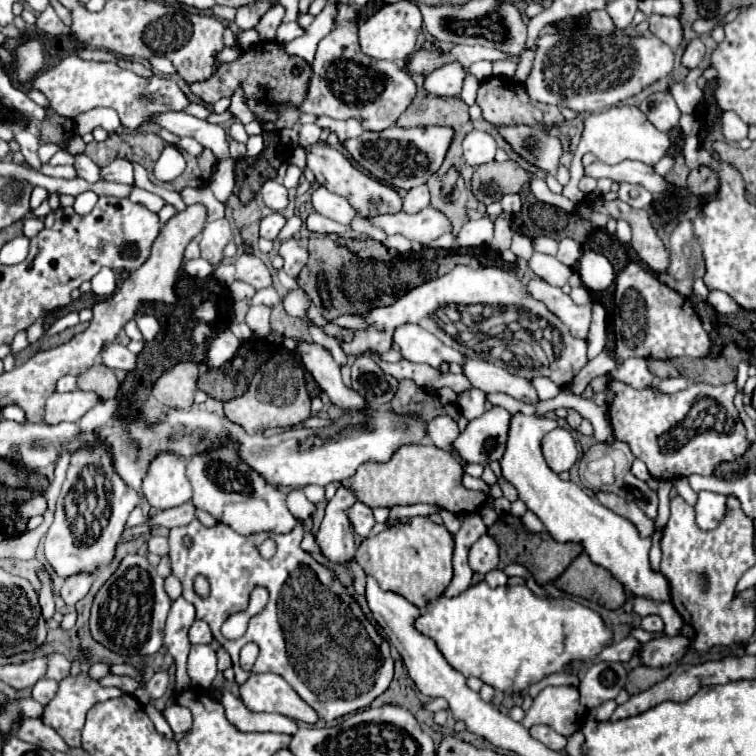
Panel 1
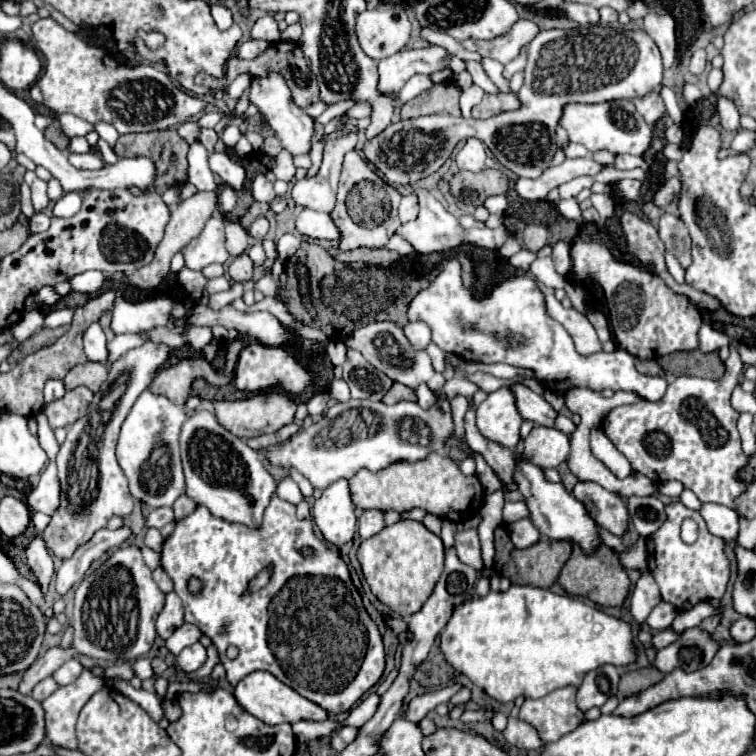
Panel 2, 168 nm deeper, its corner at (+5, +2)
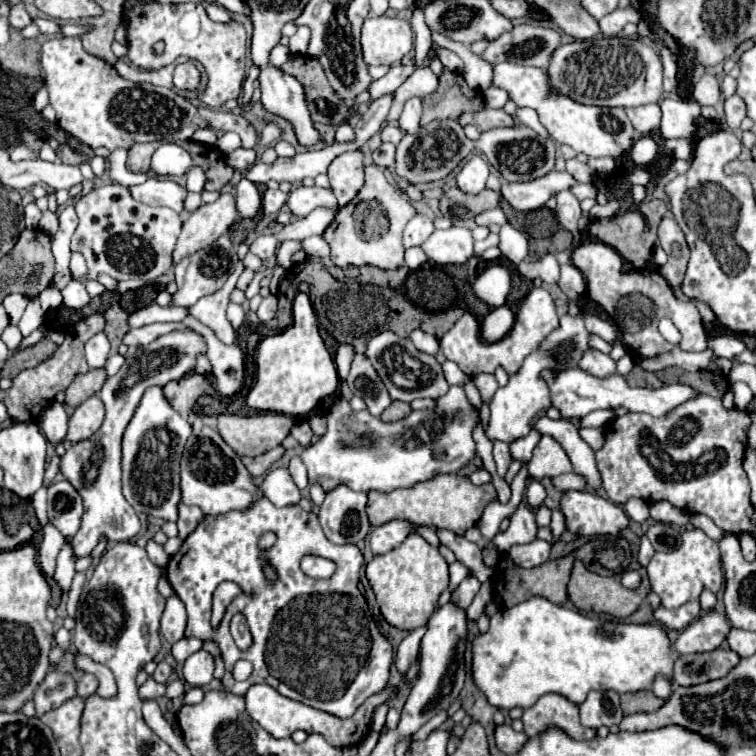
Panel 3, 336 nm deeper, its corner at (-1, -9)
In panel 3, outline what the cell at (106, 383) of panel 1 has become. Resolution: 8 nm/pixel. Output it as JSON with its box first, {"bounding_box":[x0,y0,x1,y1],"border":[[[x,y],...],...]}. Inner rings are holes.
{"bounding_box":[64,369,106,407],"border":[[[90,369],[84,375],[78,375],[70,387],[64,393],[64,403],[70,407],[78,407],[80,403],[84,403],[88,397],[96,395],[100,391],[100,387],[106,381],[106,371],[104,369]]]}

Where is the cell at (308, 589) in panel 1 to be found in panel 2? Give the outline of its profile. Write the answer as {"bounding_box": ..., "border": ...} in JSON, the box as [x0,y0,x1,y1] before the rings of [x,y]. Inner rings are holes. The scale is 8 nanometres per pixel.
{"bounding_box":[162,496,384,716],"border":[[[274,496],[266,508],[260,528],[230,524],[212,516],[208,508],[198,506],[190,516],[178,520],[174,532],[164,540],[162,568],[172,578],[174,592],[184,602],[184,620],[196,624],[218,648],[222,666],[226,668],[226,678],[232,686],[250,672],[266,670],[286,686],[294,688],[300,696],[324,708],[330,716],[338,716],[348,712],[384,672],[382,636],[364,610],[362,598],[350,582],[344,560],[322,544],[314,534],[312,520],[298,520],[296,506],[286,504],[278,496]],[[302,548],[308,548],[310,554],[302,554]],[[266,568],[270,568],[270,582],[256,592],[248,592],[250,580]],[[190,576],[198,576],[204,582],[200,596],[192,596],[188,592],[186,584]],[[230,644],[240,648],[236,660],[228,660],[226,656],[226,648]]]}

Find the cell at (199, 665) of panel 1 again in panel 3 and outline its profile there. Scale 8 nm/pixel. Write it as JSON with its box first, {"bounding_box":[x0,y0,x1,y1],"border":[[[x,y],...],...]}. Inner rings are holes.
{"bounding_box":[184,649,214,687],"border":[[[200,649],[194,655],[190,655],[184,661],[184,679],[188,685],[192,687],[204,687],[212,681],[212,673],[214,673],[214,659],[208,651]]]}

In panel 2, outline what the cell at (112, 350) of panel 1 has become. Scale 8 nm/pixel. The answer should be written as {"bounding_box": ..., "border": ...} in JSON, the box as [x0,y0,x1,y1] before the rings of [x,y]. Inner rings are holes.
{"bounding_box":[84,324,108,362],"border":[[[92,324],[84,332],[84,352],[86,352],[88,360],[92,360],[92,362],[106,362],[108,360],[106,336],[104,336],[100,324]]]}

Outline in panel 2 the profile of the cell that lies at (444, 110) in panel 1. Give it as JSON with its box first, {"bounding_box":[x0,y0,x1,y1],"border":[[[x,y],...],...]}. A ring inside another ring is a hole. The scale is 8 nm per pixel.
{"bounding_box":[400,82,460,120],"border":[[[442,82],[442,84],[436,84],[434,90],[424,92],[420,96],[416,96],[414,100],[402,104],[400,116],[402,116],[402,120],[426,116],[426,114],[460,116],[458,98],[460,98],[460,88],[456,88],[454,82]]]}

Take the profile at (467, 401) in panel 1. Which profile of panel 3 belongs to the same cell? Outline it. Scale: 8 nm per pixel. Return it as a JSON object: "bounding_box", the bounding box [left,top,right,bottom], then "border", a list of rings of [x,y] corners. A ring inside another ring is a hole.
{"bounding_box":[494,503,538,551],"border":[[[522,503],[518,511],[510,517],[508,531],[502,535],[496,535],[494,543],[498,545],[498,549],[508,551],[516,543],[532,543],[536,539],[536,533],[538,533],[538,525],[534,521],[534,513],[530,511],[530,507]]]}

